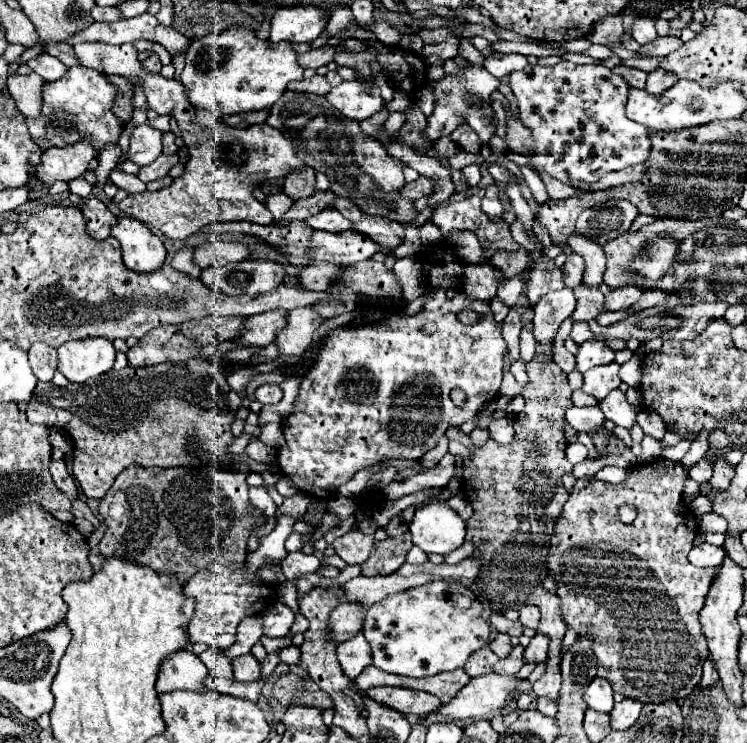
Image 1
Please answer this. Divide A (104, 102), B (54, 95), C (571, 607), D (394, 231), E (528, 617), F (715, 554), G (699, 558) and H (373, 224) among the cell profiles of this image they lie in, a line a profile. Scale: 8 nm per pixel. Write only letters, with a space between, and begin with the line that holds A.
A B
C
D H
E
F G

